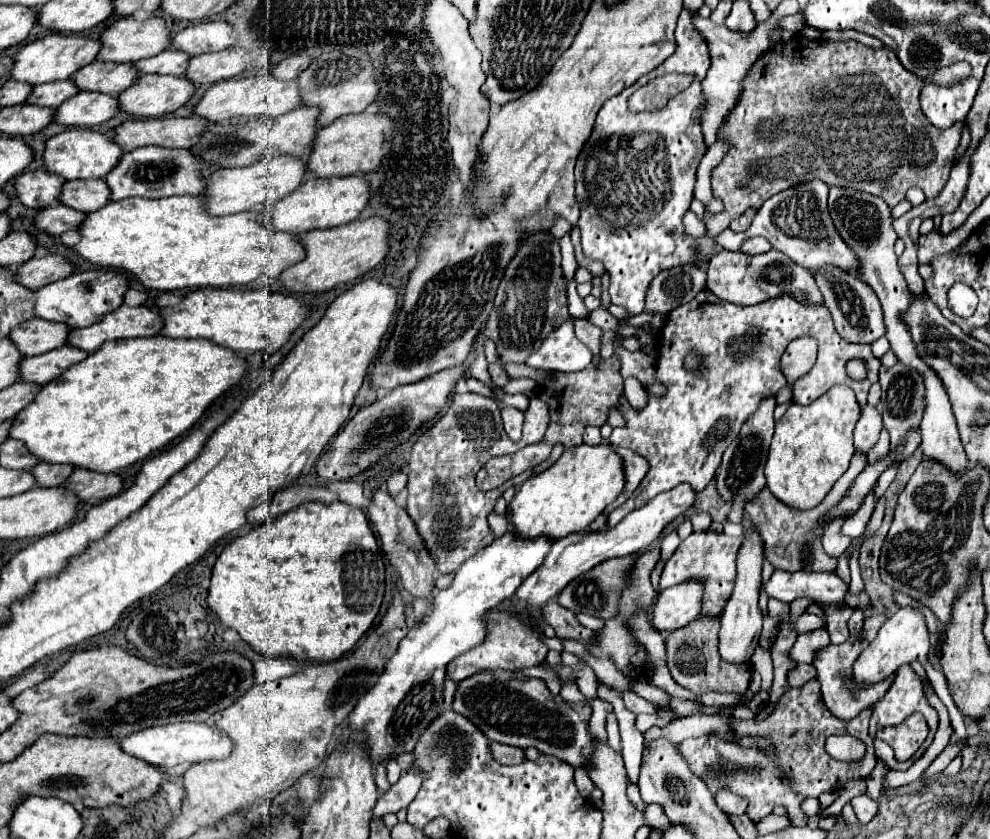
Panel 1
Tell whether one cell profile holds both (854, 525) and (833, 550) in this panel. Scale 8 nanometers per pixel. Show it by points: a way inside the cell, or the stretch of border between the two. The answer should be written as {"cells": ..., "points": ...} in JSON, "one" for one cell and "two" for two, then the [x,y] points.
{"cells":"two","points":[[848,516],[848,518],[845,520],[845,523],[843,524],[842,533],[845,536],[850,536],[853,539]]}

